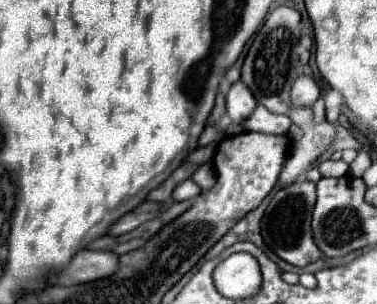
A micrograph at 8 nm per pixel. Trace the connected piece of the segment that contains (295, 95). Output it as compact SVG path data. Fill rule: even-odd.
M298 77L296 83L292 85L292 91L290 91L290 105L292 107L312 107L314 101L318 99L320 95L320 89L318 85L314 83L312 77Z

